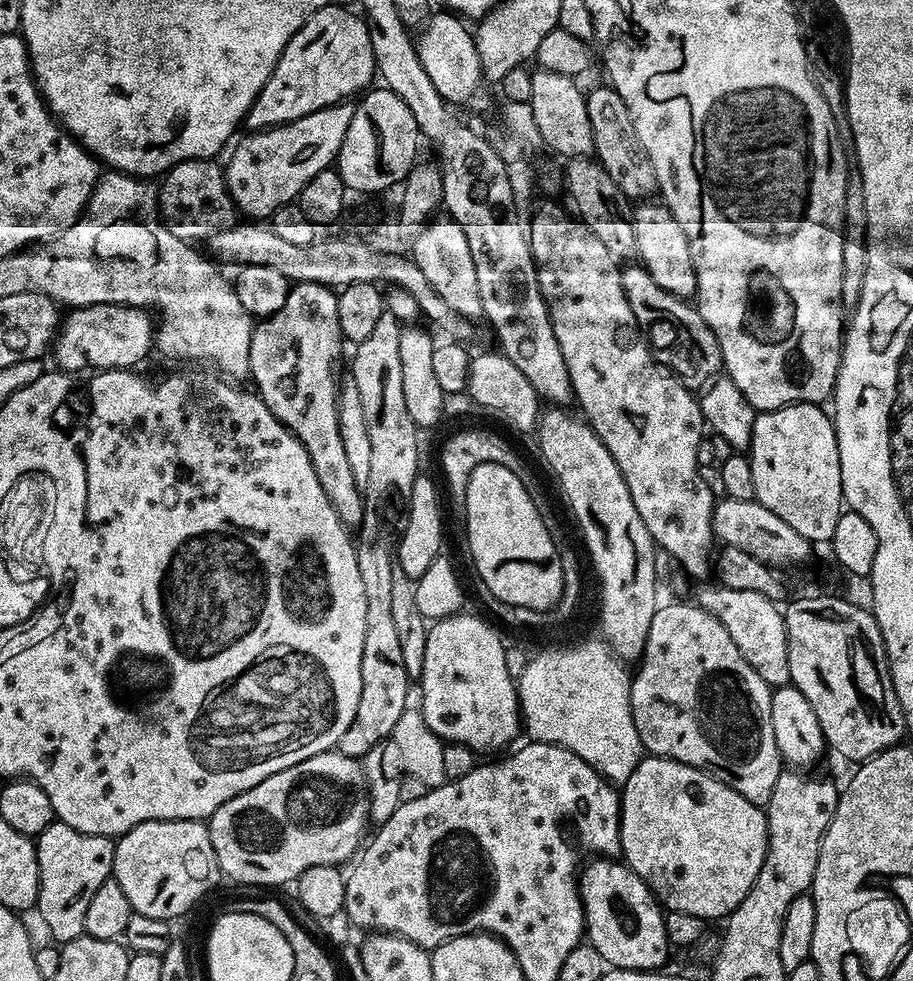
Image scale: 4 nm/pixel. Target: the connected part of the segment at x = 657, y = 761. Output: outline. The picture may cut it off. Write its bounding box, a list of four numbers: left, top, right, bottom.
[620,755,768,922]

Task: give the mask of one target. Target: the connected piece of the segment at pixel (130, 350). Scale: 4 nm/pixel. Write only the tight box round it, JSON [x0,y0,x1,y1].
[55,304,154,374]

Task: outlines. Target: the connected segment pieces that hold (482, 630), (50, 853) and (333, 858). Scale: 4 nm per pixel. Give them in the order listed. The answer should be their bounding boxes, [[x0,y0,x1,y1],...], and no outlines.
[[418,614,522,754],[35,822,116,945],[206,750,370,885]]

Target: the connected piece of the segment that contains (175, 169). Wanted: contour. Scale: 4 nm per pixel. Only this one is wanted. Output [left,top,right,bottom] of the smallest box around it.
[158,160,238,242]

